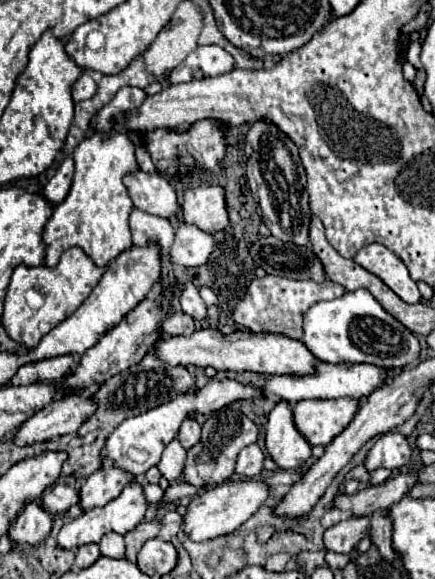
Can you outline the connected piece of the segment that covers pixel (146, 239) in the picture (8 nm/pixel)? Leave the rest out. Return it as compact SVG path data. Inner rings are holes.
M134 209L130 215L130 229L132 229L132 241L136 247L146 247L154 243L158 247L160 257L170 259L174 229L168 219L154 217L154 215Z

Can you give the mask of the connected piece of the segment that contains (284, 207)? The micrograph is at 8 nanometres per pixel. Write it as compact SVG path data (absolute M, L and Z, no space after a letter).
M256 121L254 125L250 125L250 131L246 135L246 157L248 185L260 207L264 225L272 231L274 237L286 243L308 245L308 227L312 211L306 191L306 171L298 157L298 147L276 125Z

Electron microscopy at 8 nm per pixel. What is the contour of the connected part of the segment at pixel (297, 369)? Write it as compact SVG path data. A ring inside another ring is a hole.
M198 329L192 335L184 337L184 335L162 335L156 343L154 343L154 353L158 359L162 359L164 363L176 367L214 367L218 371L254 371L260 375L310 375L316 373L316 365L320 363L310 349L292 337L286 335L276 335L276 333L252 333L252 331L234 331L230 335L222 335L218 329Z

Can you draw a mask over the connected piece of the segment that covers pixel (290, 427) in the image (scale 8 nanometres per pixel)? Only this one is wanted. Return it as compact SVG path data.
M278 401L266 425L266 449L282 469L298 469L312 457L312 445L296 429L292 403Z

